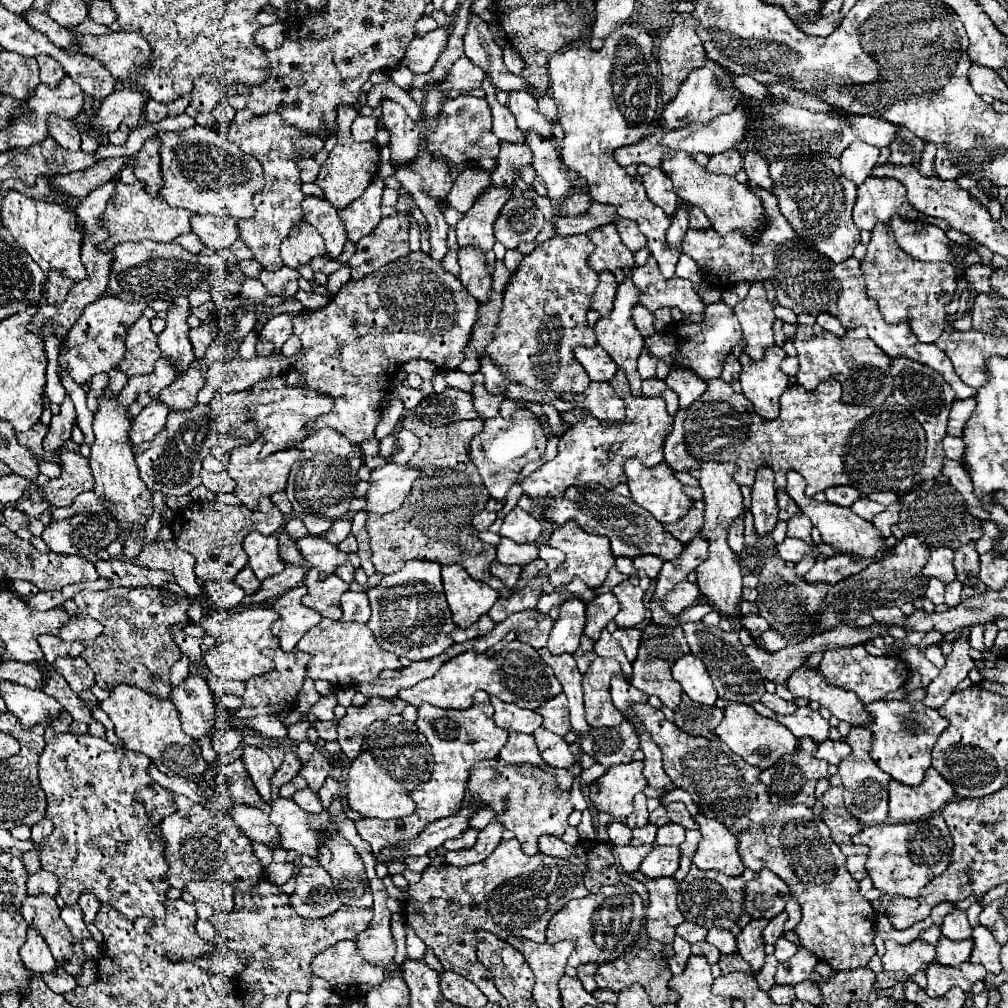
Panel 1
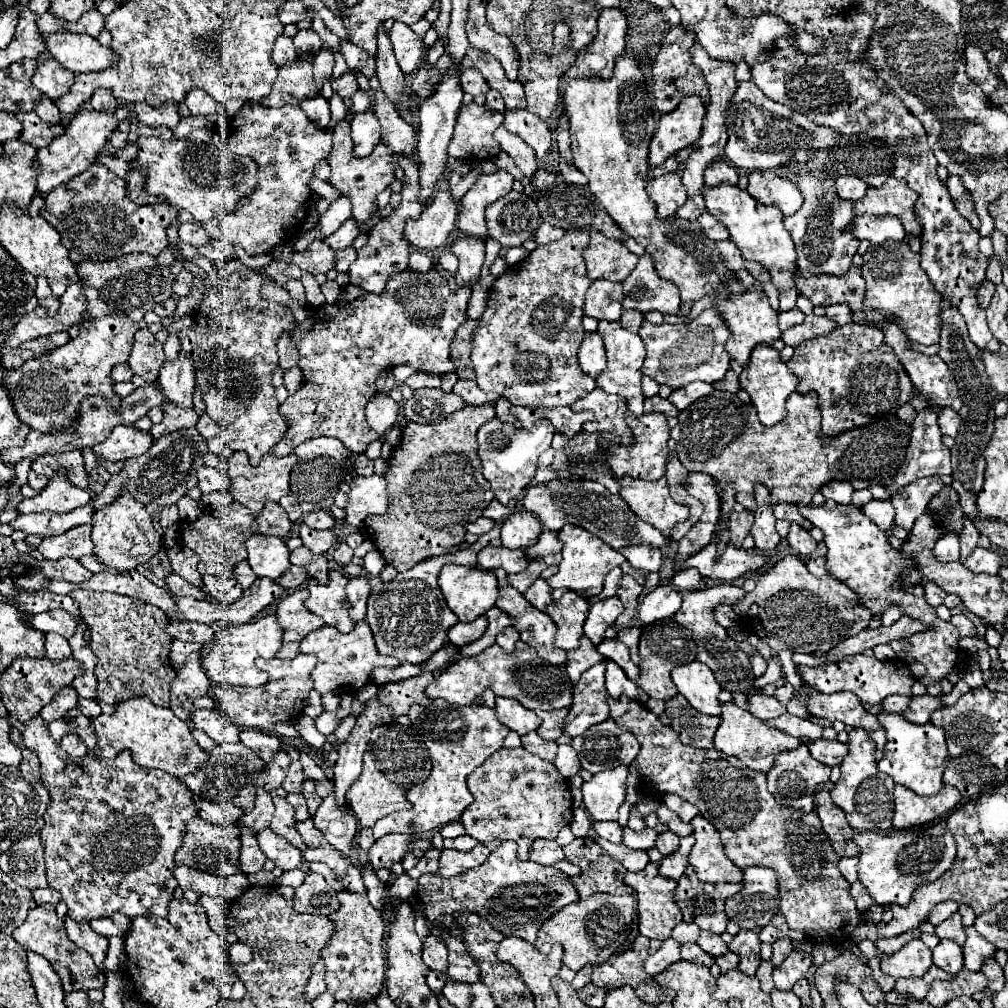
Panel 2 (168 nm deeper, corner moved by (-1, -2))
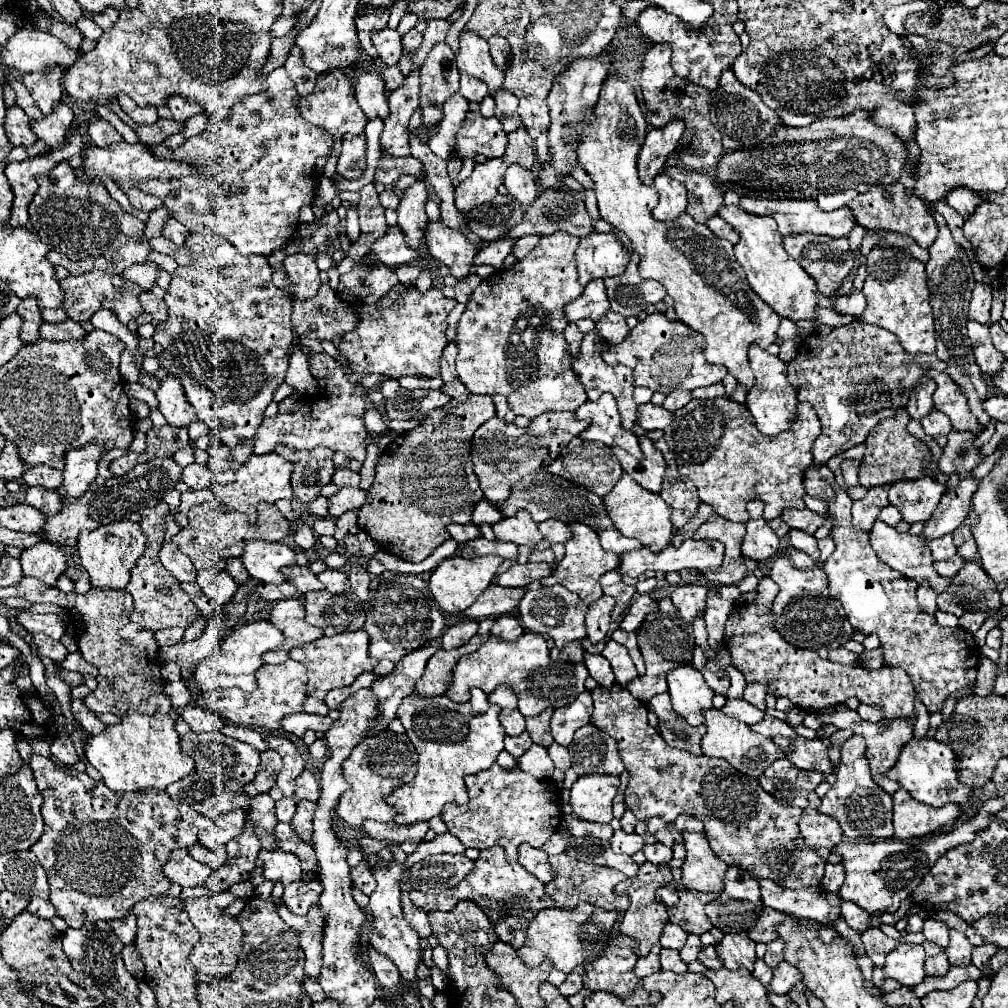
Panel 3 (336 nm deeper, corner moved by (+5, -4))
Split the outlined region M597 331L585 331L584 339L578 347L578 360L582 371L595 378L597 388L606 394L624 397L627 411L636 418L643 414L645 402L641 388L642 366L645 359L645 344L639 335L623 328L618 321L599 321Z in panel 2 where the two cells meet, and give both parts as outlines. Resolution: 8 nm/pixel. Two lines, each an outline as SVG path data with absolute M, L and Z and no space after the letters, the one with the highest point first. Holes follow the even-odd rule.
M599 321L597 333L604 341L607 364L606 369L595 378L597 388L602 389L606 394L619 395L624 397L627 403L627 411L636 418L643 414L645 402L644 393L641 388L642 366L645 359L645 344L639 335L623 328L618 321Z
M585 331L584 339L578 347L578 360L582 371L596 378L606 369L607 358L604 341L597 331Z

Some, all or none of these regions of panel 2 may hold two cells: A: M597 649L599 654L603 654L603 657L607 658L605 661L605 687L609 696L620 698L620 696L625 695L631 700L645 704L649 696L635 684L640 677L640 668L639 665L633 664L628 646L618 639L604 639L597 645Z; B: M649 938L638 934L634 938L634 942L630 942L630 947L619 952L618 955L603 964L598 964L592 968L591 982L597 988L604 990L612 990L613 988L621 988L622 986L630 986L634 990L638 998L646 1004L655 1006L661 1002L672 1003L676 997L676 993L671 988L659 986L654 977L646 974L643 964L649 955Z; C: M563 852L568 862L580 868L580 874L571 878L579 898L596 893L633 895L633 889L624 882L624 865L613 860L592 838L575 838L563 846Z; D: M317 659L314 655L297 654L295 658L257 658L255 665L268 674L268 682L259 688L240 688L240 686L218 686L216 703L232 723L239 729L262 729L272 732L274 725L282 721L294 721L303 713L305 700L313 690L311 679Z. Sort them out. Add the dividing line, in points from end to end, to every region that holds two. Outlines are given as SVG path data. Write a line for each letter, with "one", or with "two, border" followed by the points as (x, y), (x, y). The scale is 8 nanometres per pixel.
A: two, border (607, 659), (613, 661), (634, 683)
B: one
C: one
D: one

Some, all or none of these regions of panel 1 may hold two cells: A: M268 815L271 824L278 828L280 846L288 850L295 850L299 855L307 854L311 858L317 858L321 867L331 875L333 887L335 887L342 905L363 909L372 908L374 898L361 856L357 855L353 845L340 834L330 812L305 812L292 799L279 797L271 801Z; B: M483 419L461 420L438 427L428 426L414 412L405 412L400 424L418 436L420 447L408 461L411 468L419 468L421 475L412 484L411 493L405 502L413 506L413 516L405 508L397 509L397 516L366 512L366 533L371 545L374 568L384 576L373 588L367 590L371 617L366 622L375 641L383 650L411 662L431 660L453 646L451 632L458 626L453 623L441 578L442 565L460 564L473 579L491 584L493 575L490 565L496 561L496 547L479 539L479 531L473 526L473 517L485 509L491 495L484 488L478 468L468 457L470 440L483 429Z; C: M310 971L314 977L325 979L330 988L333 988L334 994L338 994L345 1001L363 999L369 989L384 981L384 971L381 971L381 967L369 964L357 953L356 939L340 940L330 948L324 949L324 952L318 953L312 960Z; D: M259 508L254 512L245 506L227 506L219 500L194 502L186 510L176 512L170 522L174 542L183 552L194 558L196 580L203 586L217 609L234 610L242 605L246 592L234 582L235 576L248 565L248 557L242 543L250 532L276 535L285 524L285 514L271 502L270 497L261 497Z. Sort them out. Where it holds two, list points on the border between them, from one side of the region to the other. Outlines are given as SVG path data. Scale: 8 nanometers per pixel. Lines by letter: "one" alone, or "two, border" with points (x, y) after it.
A: two, border (339, 833), (330, 836), (320, 846), (317, 857)
B: two, border (442, 564), (424, 559), (410, 559), (397, 571), (384, 575)
C: one
D: two, border (233, 580), (212, 580), (206, 581), (202, 585)

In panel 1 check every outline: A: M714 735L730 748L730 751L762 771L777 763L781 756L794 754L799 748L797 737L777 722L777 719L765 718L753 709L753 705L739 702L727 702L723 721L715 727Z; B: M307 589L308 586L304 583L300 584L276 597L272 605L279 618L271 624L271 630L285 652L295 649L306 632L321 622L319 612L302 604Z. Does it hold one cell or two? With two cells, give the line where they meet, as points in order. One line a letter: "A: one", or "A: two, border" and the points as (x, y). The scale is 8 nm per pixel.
A: one
B: one

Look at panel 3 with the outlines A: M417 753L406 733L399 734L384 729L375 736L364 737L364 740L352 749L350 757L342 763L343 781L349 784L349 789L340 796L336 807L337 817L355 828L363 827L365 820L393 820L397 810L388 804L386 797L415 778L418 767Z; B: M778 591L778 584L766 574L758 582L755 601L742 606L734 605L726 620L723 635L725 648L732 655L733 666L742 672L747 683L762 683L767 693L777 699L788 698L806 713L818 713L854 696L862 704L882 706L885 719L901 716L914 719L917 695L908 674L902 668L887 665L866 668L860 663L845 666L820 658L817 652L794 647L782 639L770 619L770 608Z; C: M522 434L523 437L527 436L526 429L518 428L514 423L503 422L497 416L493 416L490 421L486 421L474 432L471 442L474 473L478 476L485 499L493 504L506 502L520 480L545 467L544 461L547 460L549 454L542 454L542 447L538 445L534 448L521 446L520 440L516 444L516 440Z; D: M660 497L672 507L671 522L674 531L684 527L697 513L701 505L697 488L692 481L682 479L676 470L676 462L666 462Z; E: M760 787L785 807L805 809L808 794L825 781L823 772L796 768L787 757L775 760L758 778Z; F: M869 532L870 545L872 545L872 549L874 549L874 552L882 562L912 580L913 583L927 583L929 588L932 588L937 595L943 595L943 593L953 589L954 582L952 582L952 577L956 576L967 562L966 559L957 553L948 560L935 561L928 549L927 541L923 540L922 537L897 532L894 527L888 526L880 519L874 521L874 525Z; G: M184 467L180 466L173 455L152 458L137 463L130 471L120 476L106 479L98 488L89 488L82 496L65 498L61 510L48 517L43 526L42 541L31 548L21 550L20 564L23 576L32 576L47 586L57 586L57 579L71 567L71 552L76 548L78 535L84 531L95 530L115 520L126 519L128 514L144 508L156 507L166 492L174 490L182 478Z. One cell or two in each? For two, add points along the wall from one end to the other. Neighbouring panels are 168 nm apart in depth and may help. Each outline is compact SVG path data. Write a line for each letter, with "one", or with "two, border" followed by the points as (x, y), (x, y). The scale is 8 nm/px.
A: one
B: one
C: one
D: one
E: one
F: two, border (935, 561), (934, 568), (943, 575), (951, 577)
G: two, border (43, 539), (70, 545), (74, 548)

